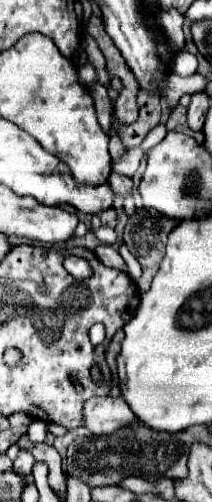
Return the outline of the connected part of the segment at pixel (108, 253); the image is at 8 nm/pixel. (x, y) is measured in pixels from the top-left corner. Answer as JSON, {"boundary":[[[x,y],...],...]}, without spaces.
{"boundary":[[[102,244],[102,246],[98,246],[94,252],[96,252],[96,258],[98,258],[104,266],[110,266],[110,268],[116,268],[116,270],[126,272],[126,264],[124,264],[122,256],[120,256],[118,250],[114,250],[112,246]]]}

